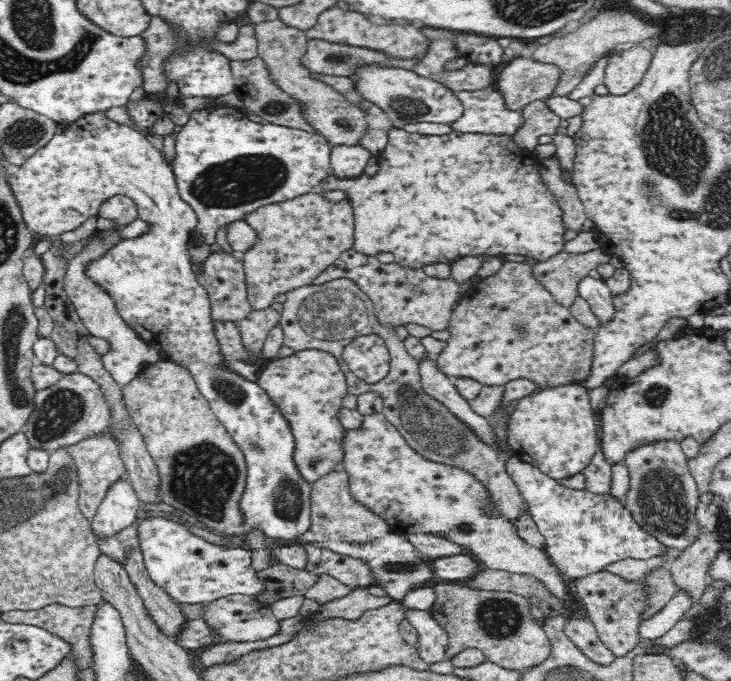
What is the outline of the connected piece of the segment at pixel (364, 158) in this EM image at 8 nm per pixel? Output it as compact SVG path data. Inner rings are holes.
M361 145L334 146L330 154L331 169L340 178L358 178L363 174L371 158L371 152Z

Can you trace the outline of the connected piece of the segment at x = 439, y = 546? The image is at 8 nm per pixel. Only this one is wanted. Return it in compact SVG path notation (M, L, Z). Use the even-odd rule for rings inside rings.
M412 533L407 536L410 544L414 546L414 551L428 559L444 558L448 556L458 556L466 551L446 538L436 534Z

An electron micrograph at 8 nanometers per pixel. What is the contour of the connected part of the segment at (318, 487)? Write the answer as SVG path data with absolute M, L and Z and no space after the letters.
M343 470L332 471L311 483L311 526L297 536L301 544L336 540L350 544L367 544L392 532L389 524L365 506L351 499L349 478Z

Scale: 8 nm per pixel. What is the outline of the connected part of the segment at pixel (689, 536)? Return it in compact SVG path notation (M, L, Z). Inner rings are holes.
M674 439L655 440L631 448L622 461L629 470L629 489L624 503L634 520L670 549L680 552L688 549L696 542L703 528L695 515L700 504L700 492L690 474L680 442Z

